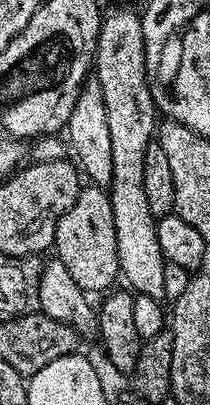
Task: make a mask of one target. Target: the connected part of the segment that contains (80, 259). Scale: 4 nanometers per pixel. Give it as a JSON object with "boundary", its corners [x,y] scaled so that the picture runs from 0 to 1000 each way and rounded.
{"boundary":[[[405,457],[367,474],[348,511],[271,538],[252,588],[267,637],[319,654],[319,674],[410,723],[500,723],[562,696],[576,657],[548,605],[548,536],[529,536],[529,496],[514,469]]]}

